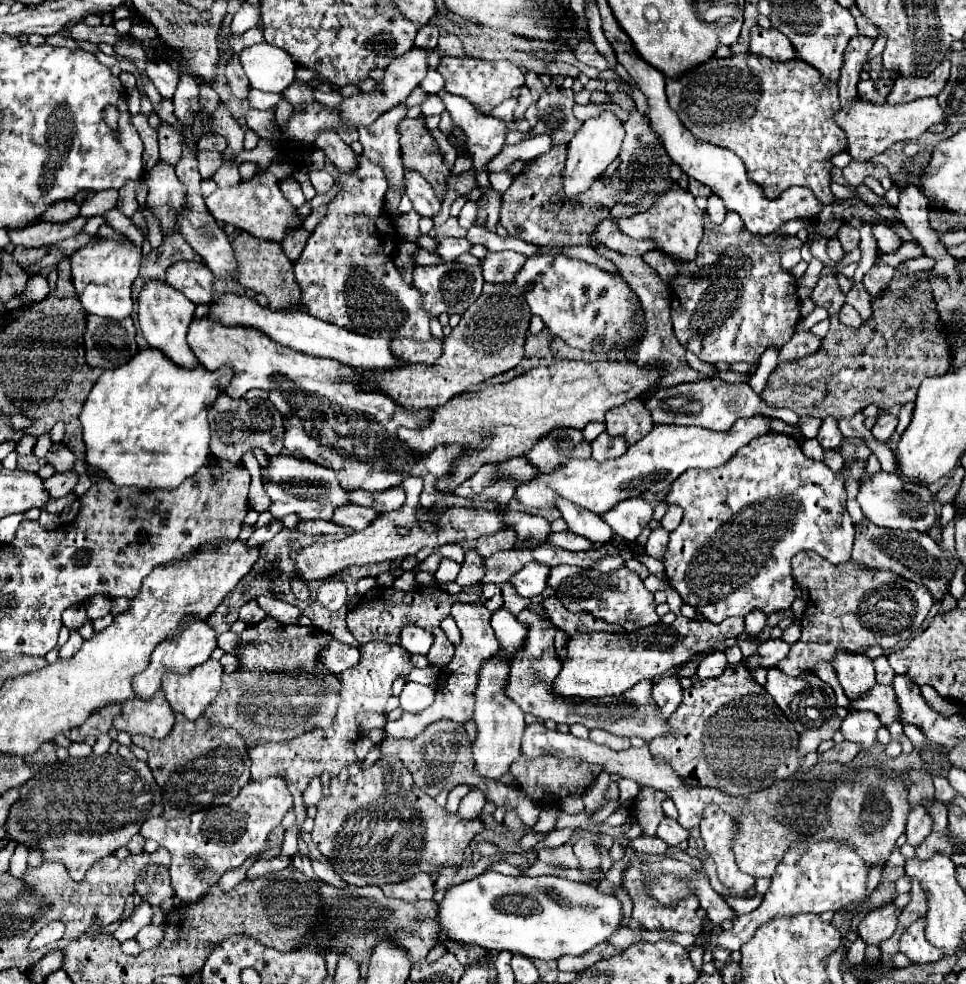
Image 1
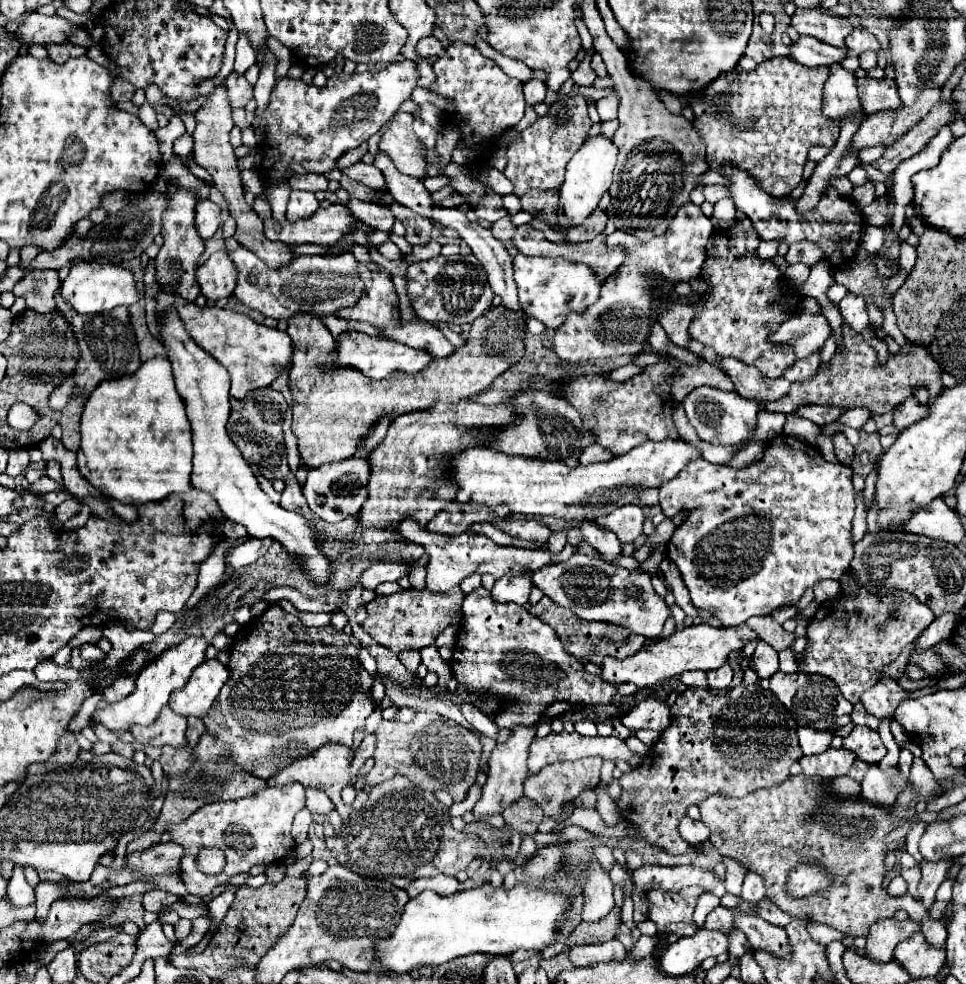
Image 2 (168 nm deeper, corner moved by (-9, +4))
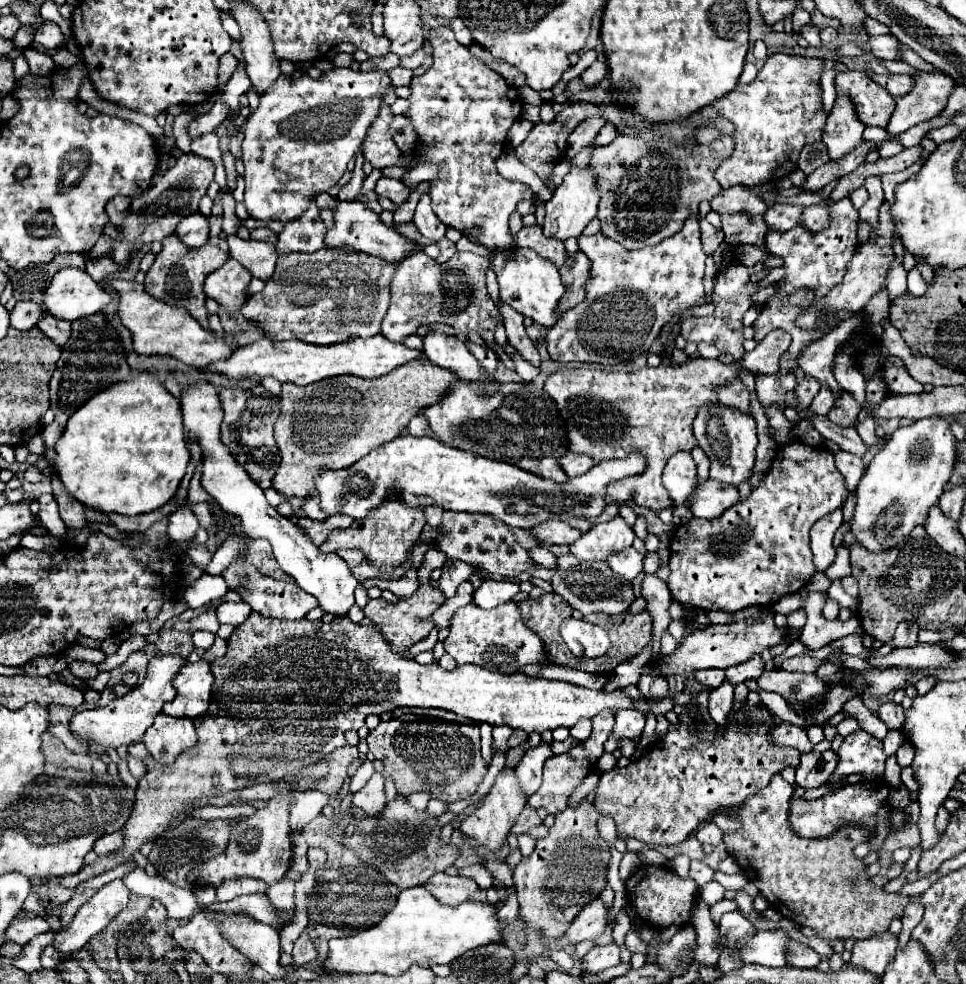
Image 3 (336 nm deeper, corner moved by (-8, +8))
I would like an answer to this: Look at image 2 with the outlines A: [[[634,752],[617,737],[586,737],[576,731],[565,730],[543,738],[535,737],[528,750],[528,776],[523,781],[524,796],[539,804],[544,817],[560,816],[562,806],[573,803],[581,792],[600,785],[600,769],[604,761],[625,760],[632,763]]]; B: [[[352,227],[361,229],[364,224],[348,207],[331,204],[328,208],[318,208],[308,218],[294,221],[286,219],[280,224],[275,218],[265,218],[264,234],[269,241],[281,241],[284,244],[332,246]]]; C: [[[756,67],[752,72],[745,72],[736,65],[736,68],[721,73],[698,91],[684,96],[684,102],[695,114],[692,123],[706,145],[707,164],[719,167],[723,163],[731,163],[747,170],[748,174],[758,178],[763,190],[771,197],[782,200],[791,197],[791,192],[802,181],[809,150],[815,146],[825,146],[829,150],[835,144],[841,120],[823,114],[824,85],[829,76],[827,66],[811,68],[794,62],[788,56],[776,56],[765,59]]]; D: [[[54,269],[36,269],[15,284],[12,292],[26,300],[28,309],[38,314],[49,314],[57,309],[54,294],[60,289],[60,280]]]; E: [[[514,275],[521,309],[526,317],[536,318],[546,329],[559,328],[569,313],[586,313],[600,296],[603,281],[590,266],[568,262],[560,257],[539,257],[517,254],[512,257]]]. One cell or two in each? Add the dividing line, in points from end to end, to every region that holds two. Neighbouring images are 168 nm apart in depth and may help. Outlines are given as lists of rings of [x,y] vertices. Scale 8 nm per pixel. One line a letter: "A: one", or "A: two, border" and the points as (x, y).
A: two, border (602, 762), (591, 756), (577, 760), (558, 760), (548, 763), (536, 773), (528, 773)
B: one
C: one
D: one
E: one

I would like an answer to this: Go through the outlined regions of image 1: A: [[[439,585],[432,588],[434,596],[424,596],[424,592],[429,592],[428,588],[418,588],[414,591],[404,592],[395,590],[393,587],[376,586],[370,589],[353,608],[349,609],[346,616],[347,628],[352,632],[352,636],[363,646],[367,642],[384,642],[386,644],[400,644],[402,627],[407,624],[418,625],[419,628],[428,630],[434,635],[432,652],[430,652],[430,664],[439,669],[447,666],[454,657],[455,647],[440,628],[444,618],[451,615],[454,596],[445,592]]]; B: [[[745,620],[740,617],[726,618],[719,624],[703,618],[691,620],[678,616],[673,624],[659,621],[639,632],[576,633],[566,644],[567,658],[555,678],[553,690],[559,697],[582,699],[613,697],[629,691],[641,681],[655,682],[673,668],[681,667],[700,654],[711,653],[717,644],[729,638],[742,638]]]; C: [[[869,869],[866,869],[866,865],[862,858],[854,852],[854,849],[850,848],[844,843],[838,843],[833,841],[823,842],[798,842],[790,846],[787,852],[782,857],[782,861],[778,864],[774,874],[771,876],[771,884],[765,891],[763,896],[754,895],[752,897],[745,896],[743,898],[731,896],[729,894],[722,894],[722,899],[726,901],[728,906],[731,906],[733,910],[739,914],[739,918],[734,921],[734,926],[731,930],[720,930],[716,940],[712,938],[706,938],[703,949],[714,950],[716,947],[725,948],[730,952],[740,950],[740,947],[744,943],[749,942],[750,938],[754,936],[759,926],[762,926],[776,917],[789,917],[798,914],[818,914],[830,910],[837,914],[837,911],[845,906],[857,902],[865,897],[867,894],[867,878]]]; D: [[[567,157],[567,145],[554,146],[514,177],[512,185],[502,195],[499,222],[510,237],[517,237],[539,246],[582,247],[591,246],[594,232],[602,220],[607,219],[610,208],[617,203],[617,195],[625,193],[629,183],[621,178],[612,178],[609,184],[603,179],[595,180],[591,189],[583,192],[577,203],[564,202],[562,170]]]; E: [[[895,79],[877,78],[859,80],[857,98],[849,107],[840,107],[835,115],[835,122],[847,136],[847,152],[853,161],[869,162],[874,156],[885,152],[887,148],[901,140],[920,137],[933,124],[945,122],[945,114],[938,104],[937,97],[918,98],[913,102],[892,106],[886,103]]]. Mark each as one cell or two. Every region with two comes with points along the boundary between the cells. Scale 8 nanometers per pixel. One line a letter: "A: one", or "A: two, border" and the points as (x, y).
A: one
B: one
C: two, border (763, 896), (760, 903), (753, 910), (739, 915)
D: one
E: two, border (857, 97), (871, 103), (884, 103)

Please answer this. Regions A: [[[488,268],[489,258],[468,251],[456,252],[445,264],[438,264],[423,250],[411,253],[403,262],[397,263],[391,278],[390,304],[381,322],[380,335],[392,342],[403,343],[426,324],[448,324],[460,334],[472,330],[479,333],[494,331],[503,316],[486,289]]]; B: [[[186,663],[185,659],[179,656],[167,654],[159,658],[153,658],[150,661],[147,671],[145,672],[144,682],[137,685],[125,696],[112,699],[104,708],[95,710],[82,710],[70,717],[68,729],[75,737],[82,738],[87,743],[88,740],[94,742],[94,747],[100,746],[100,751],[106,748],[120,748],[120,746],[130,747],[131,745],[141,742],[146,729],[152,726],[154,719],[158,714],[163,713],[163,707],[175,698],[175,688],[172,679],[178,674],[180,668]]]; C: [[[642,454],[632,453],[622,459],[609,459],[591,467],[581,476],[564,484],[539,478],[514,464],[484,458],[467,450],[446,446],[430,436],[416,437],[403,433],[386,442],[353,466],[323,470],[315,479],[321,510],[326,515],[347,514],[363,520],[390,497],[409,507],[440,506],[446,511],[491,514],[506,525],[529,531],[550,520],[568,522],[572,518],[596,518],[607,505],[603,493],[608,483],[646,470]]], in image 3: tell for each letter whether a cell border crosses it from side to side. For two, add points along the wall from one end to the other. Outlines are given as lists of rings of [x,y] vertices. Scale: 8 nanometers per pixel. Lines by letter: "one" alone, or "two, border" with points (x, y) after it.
A: one
B: one
C: one

